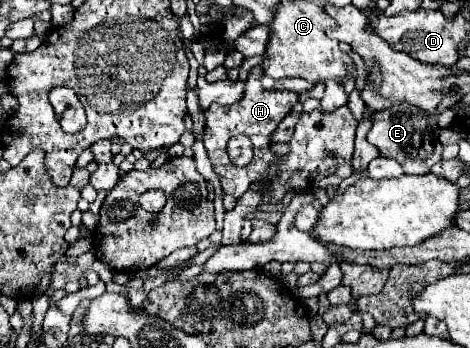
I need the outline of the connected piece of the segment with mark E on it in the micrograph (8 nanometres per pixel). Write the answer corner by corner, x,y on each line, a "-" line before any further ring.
398,104
390,110
376,112
372,118
372,128
368,132
368,142
380,150
380,156
394,158
410,174
428,174
430,168
440,162
442,144
438,142
438,120
416,106

